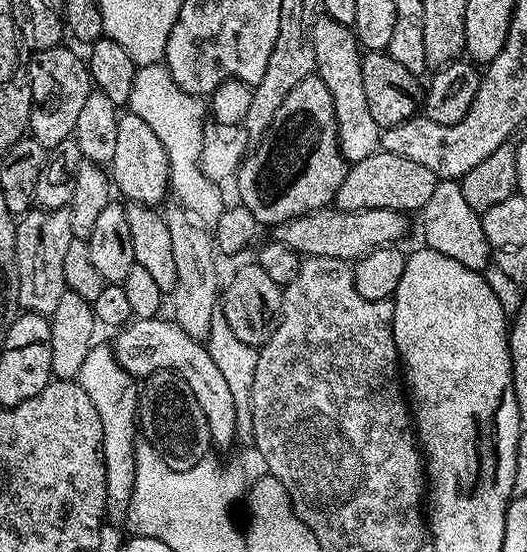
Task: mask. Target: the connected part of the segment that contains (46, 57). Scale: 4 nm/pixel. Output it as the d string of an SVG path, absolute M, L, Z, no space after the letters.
M62 44L55 48L38 50L32 55L33 59L30 60L29 66L27 65L29 83L31 84L31 100L33 101L28 133L35 140L39 140L39 144L43 144L47 148L55 148L63 140L73 137L75 120L79 120L79 112L83 108L91 89L91 79L86 59L82 55L80 58L75 51L68 50L67 46Z

